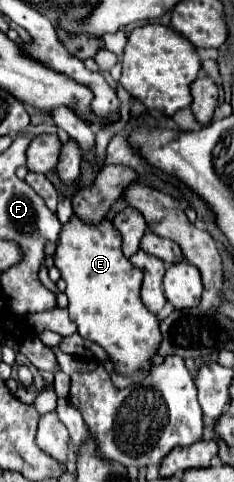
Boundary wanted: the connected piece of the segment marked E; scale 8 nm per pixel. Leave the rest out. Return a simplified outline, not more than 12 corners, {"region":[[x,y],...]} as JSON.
{"region":[[114,223],[62,225],[70,319],[116,371],[150,369],[158,317]]}

